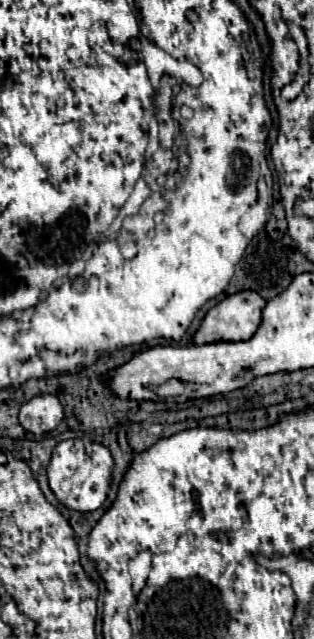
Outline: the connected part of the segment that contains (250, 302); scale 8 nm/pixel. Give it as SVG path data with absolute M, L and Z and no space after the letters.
M252 290L226 296L222 302L208 310L200 330L194 336L194 342L212 344L250 340L262 322L264 306L266 300Z

